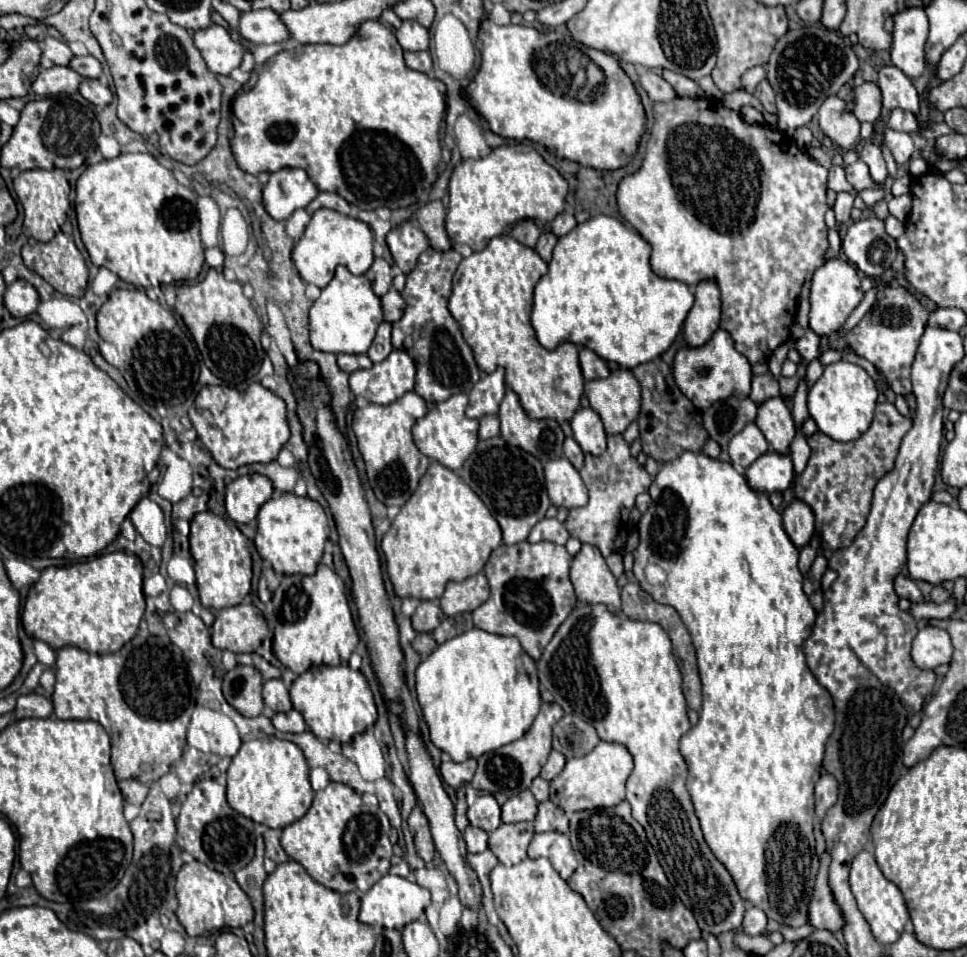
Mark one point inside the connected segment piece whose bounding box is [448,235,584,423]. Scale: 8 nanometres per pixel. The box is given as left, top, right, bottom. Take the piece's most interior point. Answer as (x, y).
(492, 291)

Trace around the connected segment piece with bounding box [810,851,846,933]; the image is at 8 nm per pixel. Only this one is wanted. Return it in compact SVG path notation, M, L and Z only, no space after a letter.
M824 851L820 857L820 871L814 885L814 903L810 903L810 925L814 925L816 929L838 933L844 929L846 921L828 885L828 869L830 869L830 853Z

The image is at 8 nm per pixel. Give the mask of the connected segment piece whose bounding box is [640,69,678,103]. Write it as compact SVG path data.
M640 71L640 83L646 89L646 93L650 95L652 101L656 103L664 103L664 101L672 101L676 99L676 91L670 87L670 83L666 83L660 75L654 75L650 71Z

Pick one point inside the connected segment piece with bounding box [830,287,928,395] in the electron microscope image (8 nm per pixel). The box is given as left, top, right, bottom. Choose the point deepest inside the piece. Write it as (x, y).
(888, 336)

